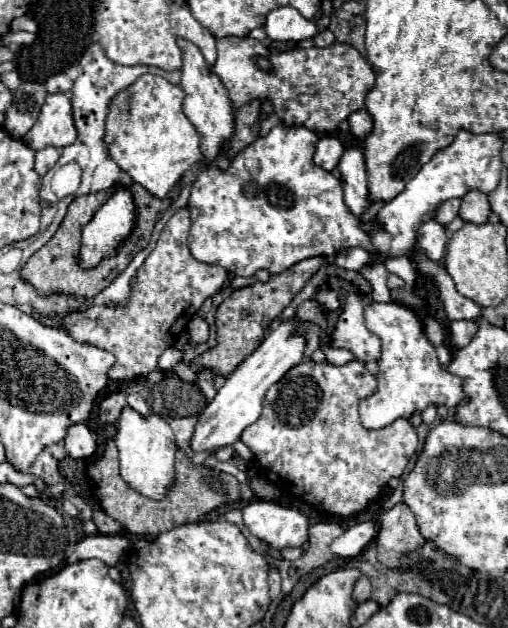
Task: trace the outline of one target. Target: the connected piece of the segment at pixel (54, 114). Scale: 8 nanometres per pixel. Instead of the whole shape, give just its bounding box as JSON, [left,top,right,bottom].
[23,94,77,150]

